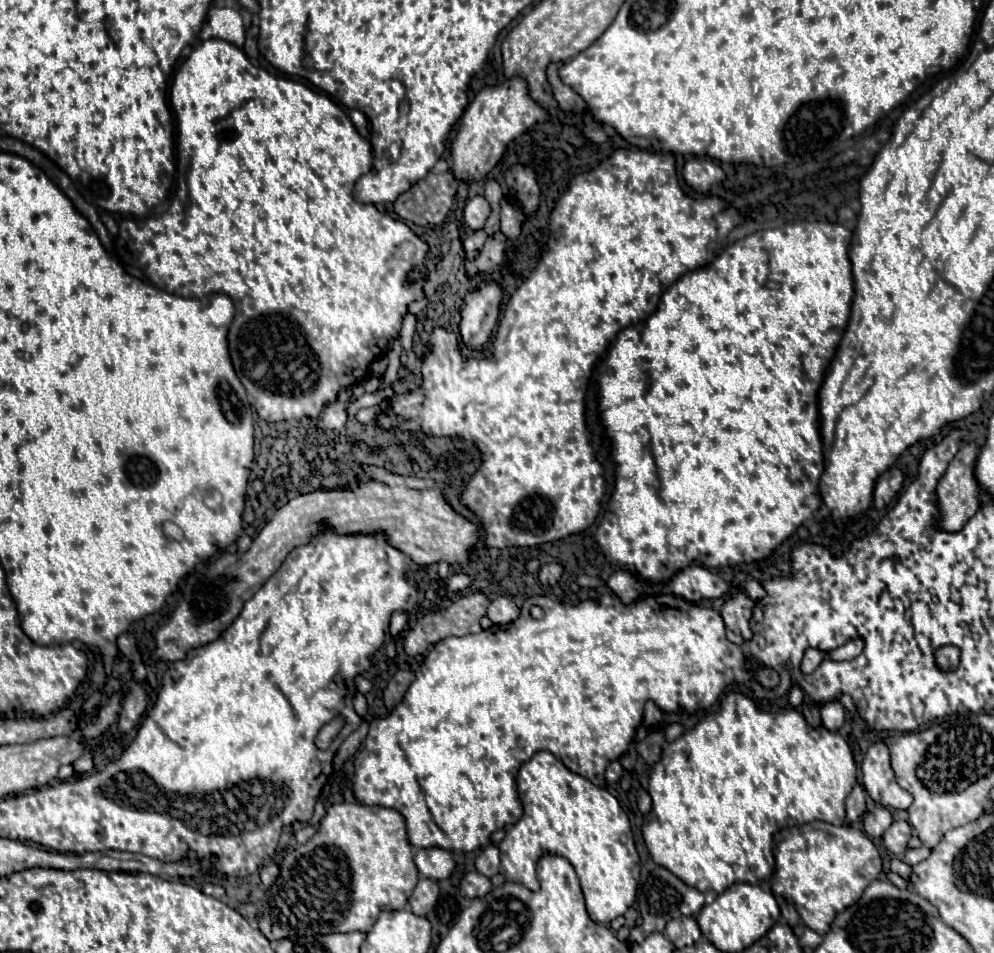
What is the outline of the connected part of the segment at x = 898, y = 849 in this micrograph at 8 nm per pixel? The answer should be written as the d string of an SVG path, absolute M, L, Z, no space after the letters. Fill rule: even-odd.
M896 820L886 832L884 832L884 846L888 852L892 854L904 854L906 852L906 844L912 836L912 828L906 820Z

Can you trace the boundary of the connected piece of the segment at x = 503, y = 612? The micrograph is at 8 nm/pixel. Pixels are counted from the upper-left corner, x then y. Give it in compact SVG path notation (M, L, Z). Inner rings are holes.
M498 596L494 602L490 602L488 618L494 624L508 624L508 622L514 622L518 616L520 616L520 610L518 610L518 606L514 604L512 598Z

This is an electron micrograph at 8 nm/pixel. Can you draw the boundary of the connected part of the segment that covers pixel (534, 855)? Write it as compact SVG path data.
M536 752L524 762L516 776L516 786L524 814L498 846L501 873L524 884L528 890L538 890L538 858L544 852L564 856L578 874L588 916L598 924L608 924L614 918L624 916L636 898L640 860L628 816L618 800L608 790L570 772L550 752Z

